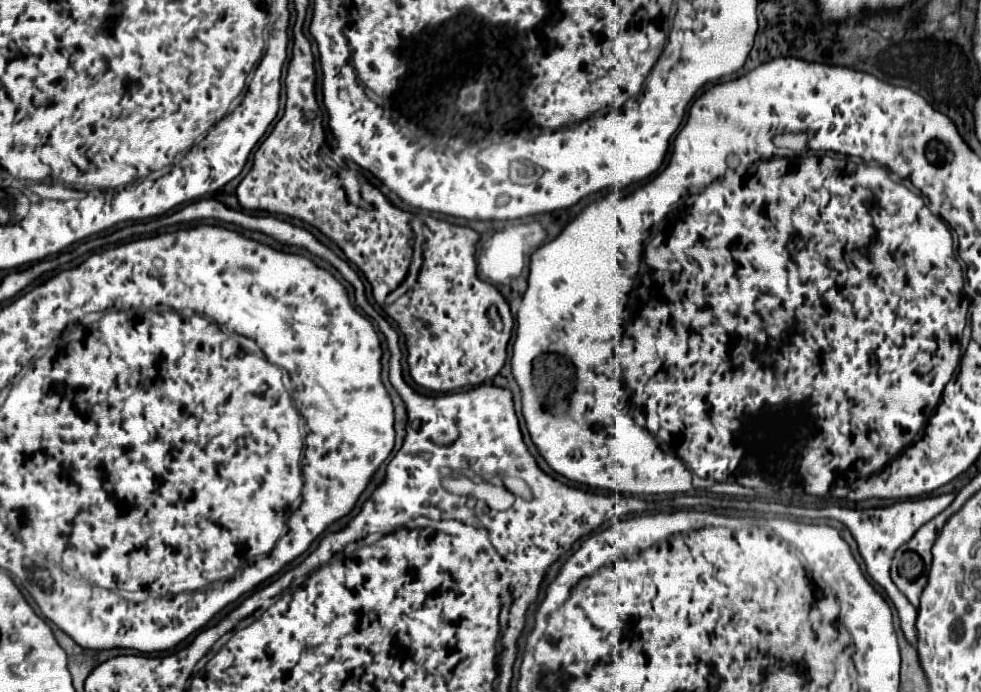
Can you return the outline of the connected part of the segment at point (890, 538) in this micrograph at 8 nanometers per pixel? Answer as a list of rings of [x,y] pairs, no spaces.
[[[940,494],[932,496],[932,498],[918,498],[918,499],[906,499],[902,502],[896,502],[892,506],[886,506],[886,508],[868,508],[868,510],[848,510],[848,508],[822,508],[822,510],[806,510],[806,508],[792,508],[792,506],[780,506],[780,504],[768,504],[766,508],[770,508],[770,512],[774,512],[772,508],[778,506],[780,512],[786,512],[786,514],[792,514],[792,516],[806,516],[806,518],[834,518],[838,522],[842,522],[850,534],[854,536],[856,544],[858,544],[858,552],[866,564],[866,572],[868,576],[880,584],[886,594],[890,596],[890,600],[894,602],[896,610],[898,610],[898,618],[900,618],[900,628],[904,632],[904,638],[908,640],[908,644],[916,646],[916,610],[914,606],[900,594],[900,590],[894,586],[894,582],[888,578],[888,570],[890,570],[890,564],[892,564],[892,558],[894,558],[894,552],[906,544],[912,534],[922,526],[926,524],[928,520],[932,520],[936,514],[940,514],[942,510],[946,510],[954,500],[954,494]]]

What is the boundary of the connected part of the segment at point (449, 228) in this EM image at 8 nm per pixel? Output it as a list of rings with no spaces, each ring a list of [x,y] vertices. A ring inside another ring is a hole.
[[[442,220],[442,228],[434,228],[432,232],[425,228],[424,238],[424,264],[422,274],[418,276],[418,284],[408,294],[400,296],[394,306],[386,308],[386,312],[406,338],[410,376],[418,386],[432,392],[452,392],[466,386],[480,386],[484,382],[490,382],[504,368],[508,356],[506,346],[512,336],[514,320],[510,304],[504,300],[498,288],[478,278],[476,244],[480,240],[480,234],[468,226],[458,226]],[[492,304],[496,304],[498,316],[502,320],[500,332],[494,330],[492,320],[488,318],[488,308]]]

